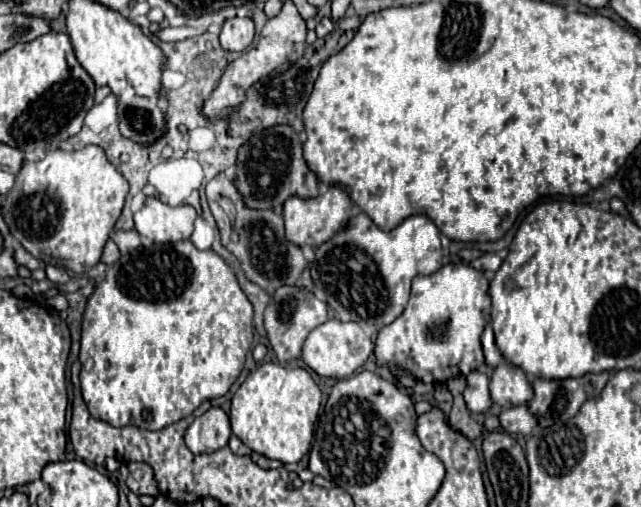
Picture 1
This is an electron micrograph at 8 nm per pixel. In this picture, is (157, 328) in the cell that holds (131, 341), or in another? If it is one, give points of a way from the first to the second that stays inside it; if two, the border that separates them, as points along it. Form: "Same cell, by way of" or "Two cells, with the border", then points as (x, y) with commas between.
Same cell, by way of (141, 330)

